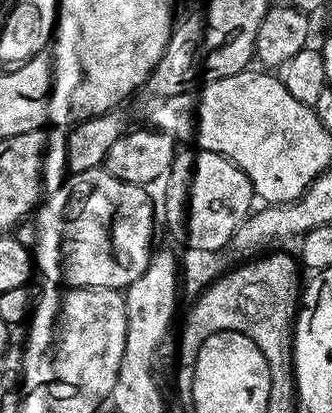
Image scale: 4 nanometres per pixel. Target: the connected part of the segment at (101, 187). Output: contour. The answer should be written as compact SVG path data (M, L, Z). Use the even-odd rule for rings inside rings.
M104 167L68 175L59 190L46 195L27 221L17 230L17 237L29 249L36 269L54 284L77 288L116 288L124 290L142 276L152 263L153 202L144 185L115 178Z

